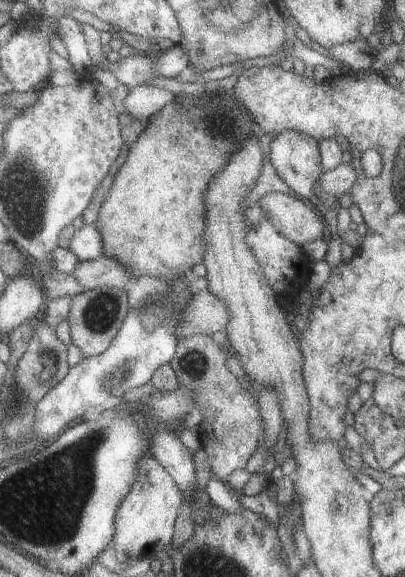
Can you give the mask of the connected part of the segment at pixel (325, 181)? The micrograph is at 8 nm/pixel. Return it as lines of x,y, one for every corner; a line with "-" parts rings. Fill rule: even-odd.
341,163
332,168
332,170
324,171
317,183
313,187
313,199
315,196
336,196
348,193
350,186
356,181
356,170
352,168
352,164

